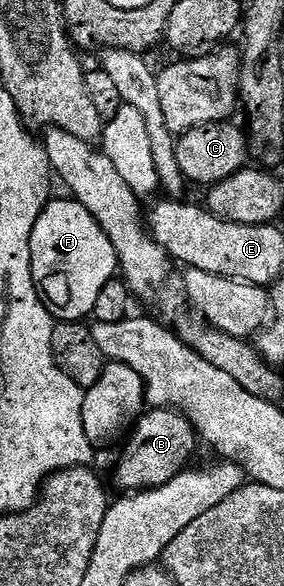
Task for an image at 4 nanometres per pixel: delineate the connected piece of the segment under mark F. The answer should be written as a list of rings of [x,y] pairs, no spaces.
[[[71,198],[56,199],[49,199],[38,222],[34,222],[34,234],[30,234],[32,280],[36,283],[38,294],[48,308],[53,321],[74,320],[80,322],[92,316],[94,302],[98,302],[98,294],[101,292],[102,286],[106,286],[106,282],[114,279],[118,272],[118,265],[110,238],[92,217],[90,210],[86,210],[77,200]]]

